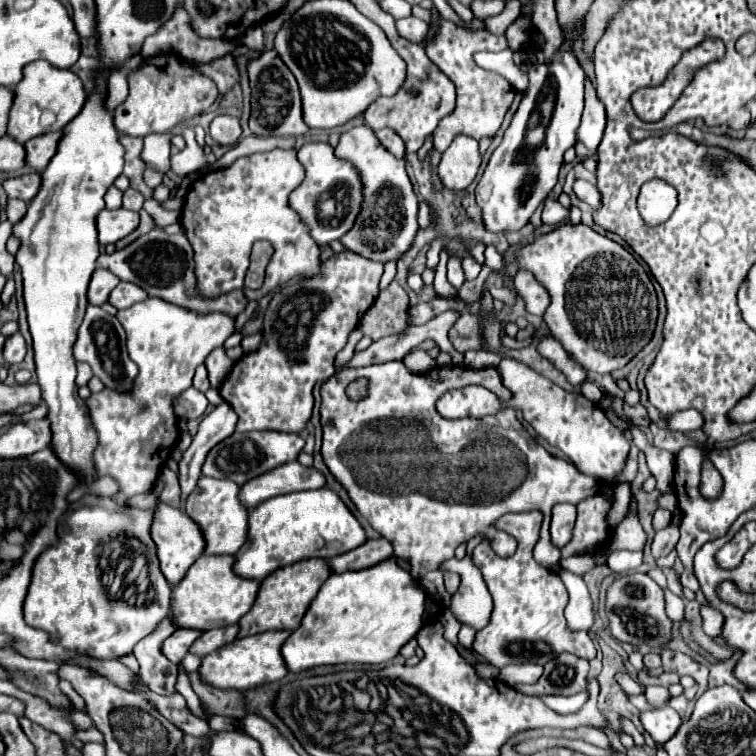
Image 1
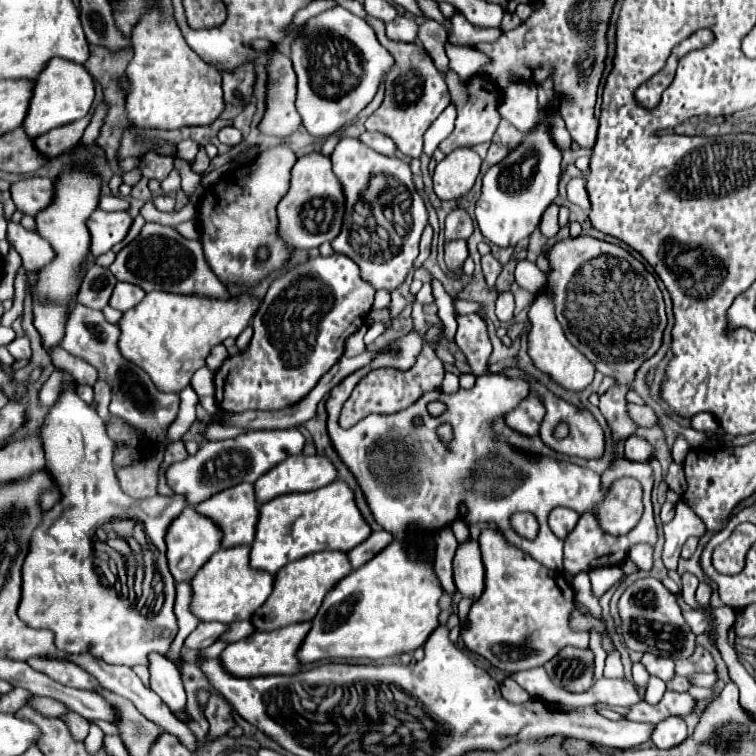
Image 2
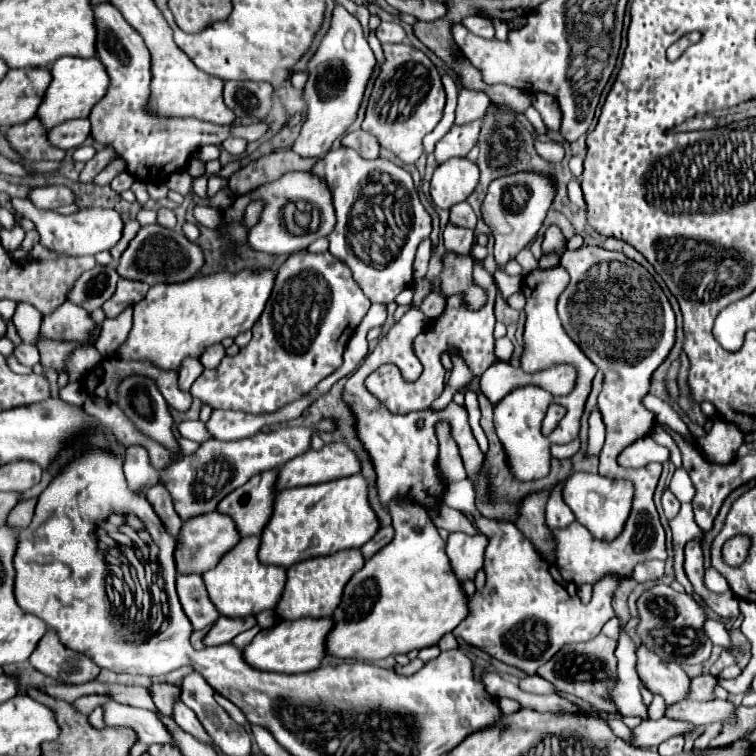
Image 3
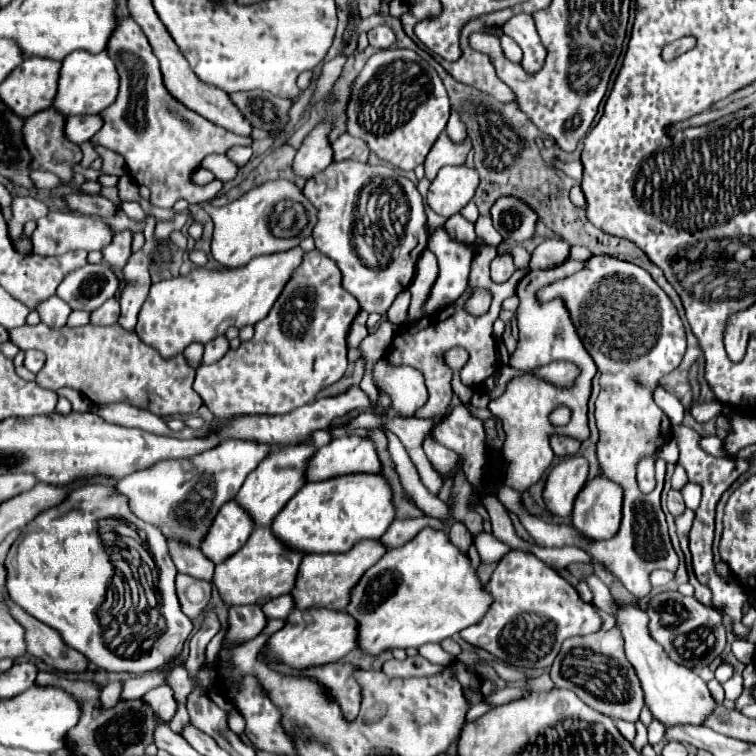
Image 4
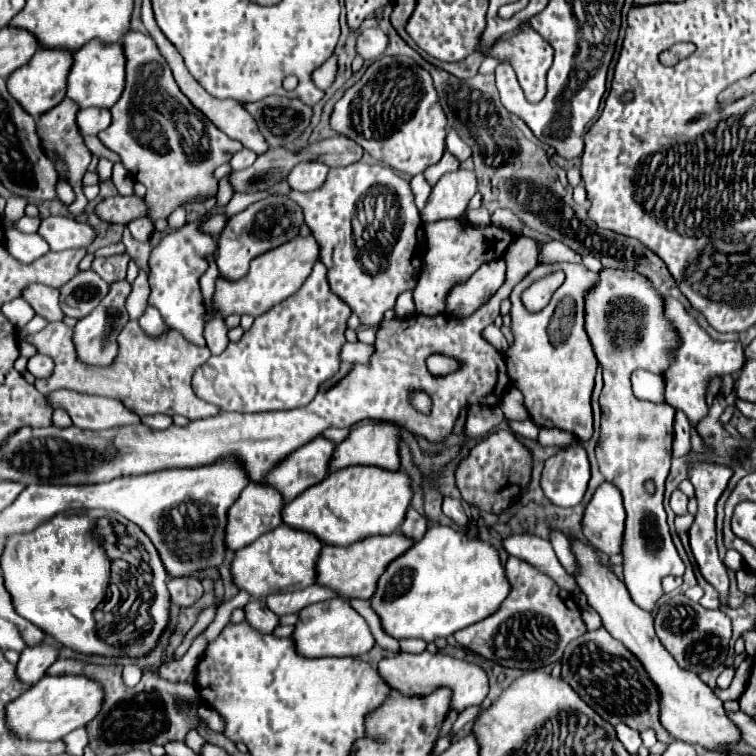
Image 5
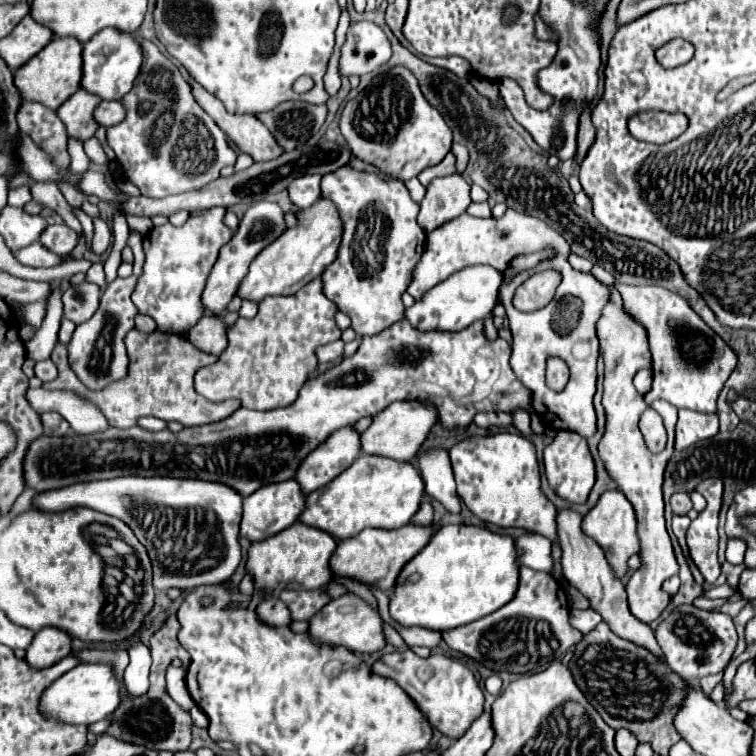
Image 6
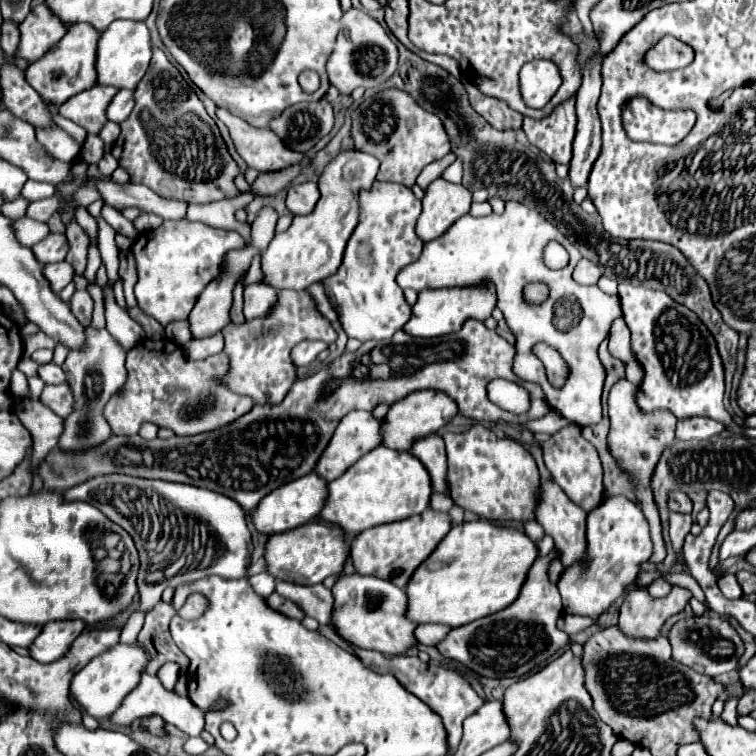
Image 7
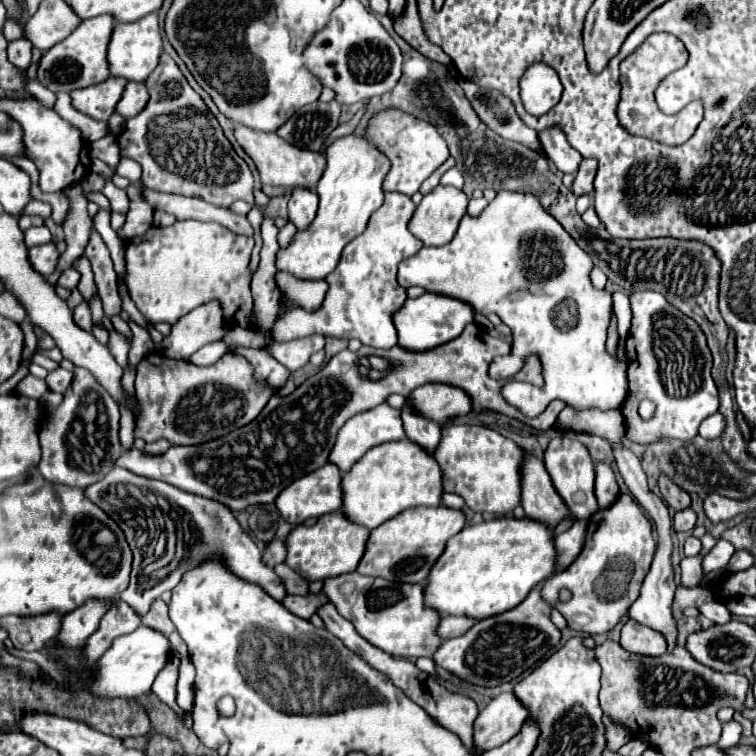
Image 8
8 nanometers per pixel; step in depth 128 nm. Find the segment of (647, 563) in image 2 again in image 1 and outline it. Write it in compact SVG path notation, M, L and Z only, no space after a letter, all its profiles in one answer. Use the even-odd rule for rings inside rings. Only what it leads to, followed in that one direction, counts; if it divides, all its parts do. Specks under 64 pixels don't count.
M631 497L629 515L616 528L612 536L612 552L616 550L642 550L646 544L646 532L636 516L638 502Z

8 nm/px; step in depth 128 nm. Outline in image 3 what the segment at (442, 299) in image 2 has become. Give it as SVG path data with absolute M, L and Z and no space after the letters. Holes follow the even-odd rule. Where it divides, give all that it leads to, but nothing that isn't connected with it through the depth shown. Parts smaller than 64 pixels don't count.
M456 352L452 354L452 362L454 362L454 370L450 374L450 380L448 380L442 395L431 406L434 411L445 408L452 401L455 393L458 390L466 390L466 386L474 378L474 374L468 370L468 366L464 364L464 360L460 360L460 356L456 356Z

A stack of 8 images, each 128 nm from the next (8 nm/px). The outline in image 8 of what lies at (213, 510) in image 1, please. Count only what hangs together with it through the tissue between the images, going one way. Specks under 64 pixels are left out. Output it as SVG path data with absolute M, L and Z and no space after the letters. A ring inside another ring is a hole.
M380 404L380 406L372 408L372 410L356 414L352 420L348 420L348 424L344 424L344 428L338 432L336 448L332 450L330 462L334 462L342 472L348 472L370 448L374 448L374 446L378 446L382 442L402 440L402 438L404 438L404 428L402 428L400 410L392 408L390 404Z

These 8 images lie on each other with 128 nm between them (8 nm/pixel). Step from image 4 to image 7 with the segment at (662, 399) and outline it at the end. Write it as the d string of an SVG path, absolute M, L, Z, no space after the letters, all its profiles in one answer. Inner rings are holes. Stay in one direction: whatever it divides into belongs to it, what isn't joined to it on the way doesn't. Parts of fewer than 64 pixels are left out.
M628 362L626 364L626 380L630 380L632 384L640 384L642 382L642 378L644 378L644 372L642 372L642 366L638 364L638 362Z

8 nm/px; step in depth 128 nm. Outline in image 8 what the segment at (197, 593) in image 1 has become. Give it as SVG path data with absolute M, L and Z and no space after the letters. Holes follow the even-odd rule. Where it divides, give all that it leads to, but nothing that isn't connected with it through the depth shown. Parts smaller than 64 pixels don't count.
M336 510L332 514L318 518L318 522L314 526L300 524L300 526L296 526L296 530L290 532L286 564L292 570L300 572L308 582L348 574L358 568L358 562L364 556L368 538L370 538L370 528L350 522L342 510Z

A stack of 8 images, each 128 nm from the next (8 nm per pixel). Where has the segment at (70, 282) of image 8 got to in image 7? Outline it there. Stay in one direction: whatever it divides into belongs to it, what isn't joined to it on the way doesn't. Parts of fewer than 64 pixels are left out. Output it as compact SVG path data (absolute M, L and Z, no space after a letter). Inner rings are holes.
M60 262L60 264L50 264L50 266L44 266L44 276L48 278L52 290L58 294L64 286L68 286L74 278L74 272L72 268L68 266L68 262Z

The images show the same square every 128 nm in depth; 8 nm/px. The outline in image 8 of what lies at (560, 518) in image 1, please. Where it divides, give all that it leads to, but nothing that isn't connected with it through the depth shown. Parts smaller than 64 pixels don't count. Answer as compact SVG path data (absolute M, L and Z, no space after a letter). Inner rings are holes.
M556 436L550 440L548 450L544 452L544 462L546 462L546 470L552 478L552 484L556 486L556 492L560 494L560 498L564 500L568 510L576 518L590 518L598 510L598 504L596 504L596 496L594 496L594 462L592 462L586 446L574 438Z

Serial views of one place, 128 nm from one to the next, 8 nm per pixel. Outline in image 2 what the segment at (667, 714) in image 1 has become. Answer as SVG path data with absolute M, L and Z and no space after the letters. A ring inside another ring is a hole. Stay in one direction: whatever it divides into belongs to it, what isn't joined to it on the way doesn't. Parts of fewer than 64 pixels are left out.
M666 718L664 722L656 724L656 732L652 734L652 742L656 748L670 750L686 740L686 722L682 718Z

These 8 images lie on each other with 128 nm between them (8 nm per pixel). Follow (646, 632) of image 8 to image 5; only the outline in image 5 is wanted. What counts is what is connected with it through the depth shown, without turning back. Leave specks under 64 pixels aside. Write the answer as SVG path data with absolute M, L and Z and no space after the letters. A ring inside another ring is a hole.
M604 268L600 272L600 284L588 292L586 332L604 372L604 388L600 394L602 422L596 458L606 482L622 492L628 514L622 548L624 584L632 600L642 610L652 612L656 602L664 596L660 586L662 578L668 574L684 574L684 562L672 544L662 506L664 480L670 472L672 458L674 408L636 398L632 394L630 374L638 368L664 370L668 360L672 360L676 332L672 332L672 324L664 324L664 318L660 316L660 294L650 280L644 280L644 276L636 272L614 272L614 268ZM648 480L656 484L654 494L646 492Z

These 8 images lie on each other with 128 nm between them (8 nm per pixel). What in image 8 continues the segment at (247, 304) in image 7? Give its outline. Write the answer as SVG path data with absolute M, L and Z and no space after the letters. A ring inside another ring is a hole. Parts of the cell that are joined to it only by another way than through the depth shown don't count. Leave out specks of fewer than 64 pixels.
M266 216L262 226L262 250L260 250L260 264L252 278L252 296L256 300L256 312L260 312L260 330L270 330L276 322L276 308L280 308L280 288L276 286L276 254L280 250L278 246L278 228L274 224L274 218Z

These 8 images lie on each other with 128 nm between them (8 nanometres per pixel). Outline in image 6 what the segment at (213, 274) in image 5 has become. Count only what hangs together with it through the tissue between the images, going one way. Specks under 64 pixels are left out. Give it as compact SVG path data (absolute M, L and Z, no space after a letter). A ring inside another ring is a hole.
M202 316L188 332L188 340L206 354L220 356L226 348L226 324L216 316Z

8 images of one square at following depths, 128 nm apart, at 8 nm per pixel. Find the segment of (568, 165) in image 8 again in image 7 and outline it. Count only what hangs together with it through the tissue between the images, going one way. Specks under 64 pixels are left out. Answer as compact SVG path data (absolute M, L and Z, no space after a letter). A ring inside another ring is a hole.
M574 98L556 106L552 114L542 120L524 118L524 132L528 140L556 164L570 164L572 140L576 134Z

